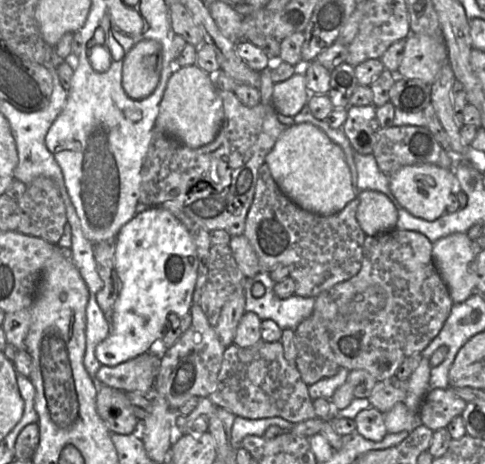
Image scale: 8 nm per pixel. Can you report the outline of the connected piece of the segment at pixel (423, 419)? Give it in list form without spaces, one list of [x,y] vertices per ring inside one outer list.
[[[451,387],[447,389],[429,389],[419,409],[420,423],[433,432],[447,428],[455,417],[461,416],[466,405],[467,402],[456,396]]]

